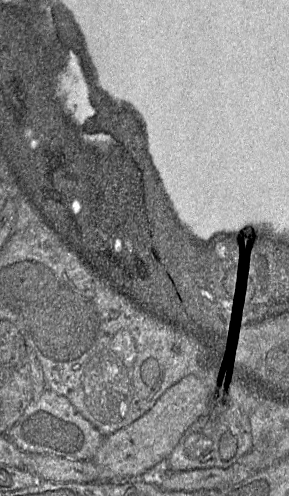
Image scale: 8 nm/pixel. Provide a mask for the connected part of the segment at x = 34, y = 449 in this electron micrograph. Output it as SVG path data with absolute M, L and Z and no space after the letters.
M45 388L41 396L27 406L5 435L25 453L52 455L70 460L91 460L105 439L66 397L49 388Z

